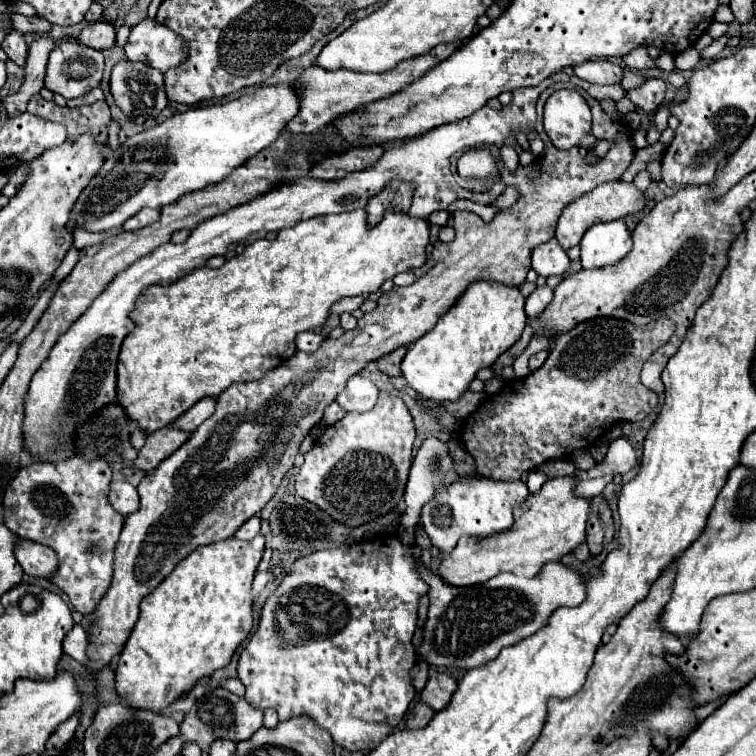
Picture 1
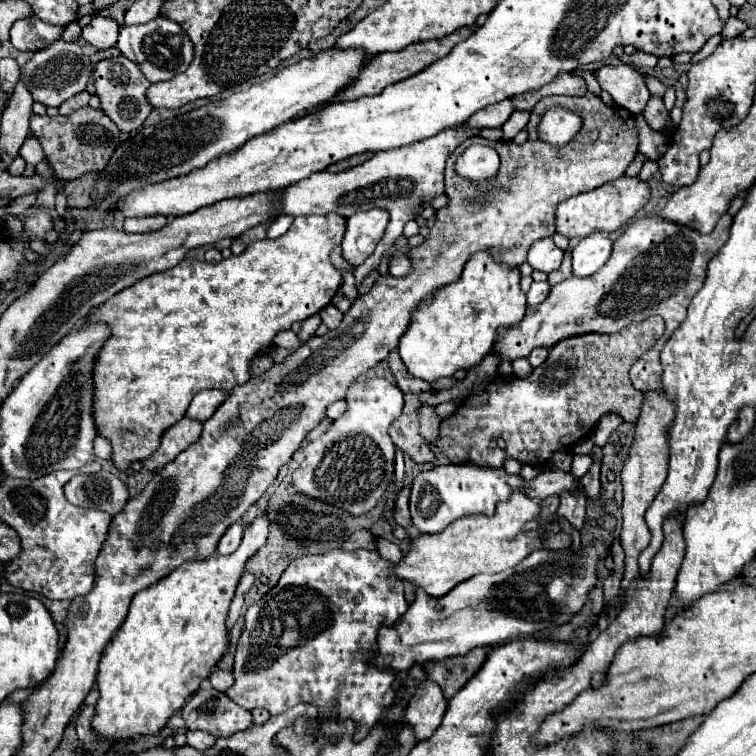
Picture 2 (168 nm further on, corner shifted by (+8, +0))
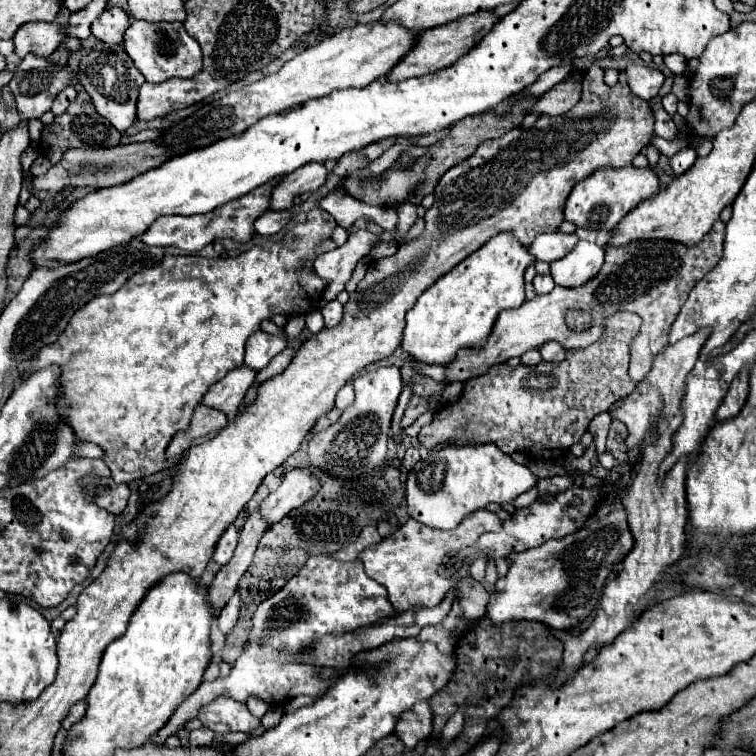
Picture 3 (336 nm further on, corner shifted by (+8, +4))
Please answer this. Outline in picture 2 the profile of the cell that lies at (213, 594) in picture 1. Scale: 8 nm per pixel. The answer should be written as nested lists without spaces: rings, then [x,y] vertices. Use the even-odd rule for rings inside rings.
[[[267,516],[257,518],[249,524],[249,528],[243,534],[241,546],[233,554],[213,554],[205,560],[187,560],[171,574],[133,596],[127,620],[117,630],[99,662],[97,686],[101,696],[97,702],[97,714],[93,716],[93,730],[97,730],[105,738],[133,738],[157,734],[167,724],[171,714],[179,710],[185,704],[185,700],[199,688],[199,684],[209,676],[211,668],[217,666],[217,662],[229,650],[229,604],[243,574],[245,562],[267,540],[267,528]]]

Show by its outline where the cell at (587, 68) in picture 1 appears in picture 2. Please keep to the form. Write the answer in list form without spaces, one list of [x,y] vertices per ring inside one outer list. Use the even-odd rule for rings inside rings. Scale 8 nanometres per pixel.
[[[601,66],[593,70],[593,76],[599,82],[601,90],[607,90],[619,106],[627,108],[633,114],[641,114],[645,102],[651,96],[643,82],[643,76],[633,66]]]

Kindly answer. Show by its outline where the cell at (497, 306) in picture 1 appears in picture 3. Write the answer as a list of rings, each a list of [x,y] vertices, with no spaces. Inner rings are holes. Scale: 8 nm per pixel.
[[[501,232],[493,236],[417,298],[415,306],[407,312],[403,350],[419,362],[445,366],[455,358],[459,348],[477,348],[485,344],[499,312],[523,304],[523,274],[533,262],[535,258],[529,248],[517,242],[513,234]]]

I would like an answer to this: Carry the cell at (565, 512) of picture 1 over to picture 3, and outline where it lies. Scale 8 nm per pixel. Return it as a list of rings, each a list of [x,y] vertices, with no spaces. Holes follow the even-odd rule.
[[[475,510],[473,514],[465,516],[463,522],[453,530],[429,528],[409,518],[401,528],[397,528],[391,536],[383,538],[377,546],[365,548],[359,554],[359,560],[363,562],[365,574],[387,590],[387,600],[391,602],[397,614],[423,606],[433,608],[445,598],[445,594],[453,588],[453,584],[469,572],[471,560],[485,559],[483,551],[474,549],[479,536],[485,532],[499,532],[499,530],[501,530],[501,520],[497,518],[497,514],[487,510]],[[456,554],[460,554],[463,558],[463,566],[457,570],[455,576],[449,576],[449,572],[443,566],[443,558]]]

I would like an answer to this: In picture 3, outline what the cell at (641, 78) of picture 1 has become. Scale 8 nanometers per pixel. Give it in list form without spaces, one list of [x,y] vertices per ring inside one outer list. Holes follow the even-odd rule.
[[[675,76],[673,80],[673,94],[683,100],[683,102],[689,102],[689,82],[685,76]]]

